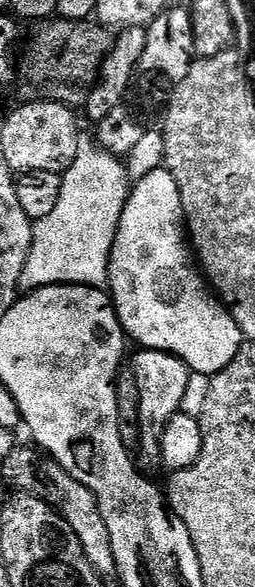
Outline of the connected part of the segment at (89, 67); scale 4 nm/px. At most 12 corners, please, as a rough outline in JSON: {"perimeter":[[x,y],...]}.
{"perimeter":[[49,20],[19,58],[25,98],[84,107],[114,31]]}

